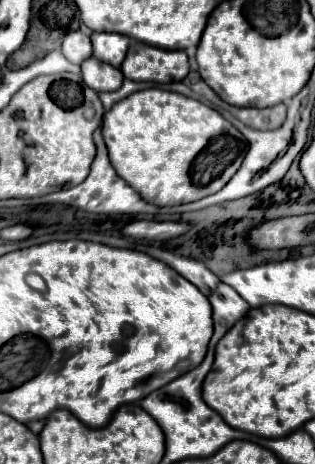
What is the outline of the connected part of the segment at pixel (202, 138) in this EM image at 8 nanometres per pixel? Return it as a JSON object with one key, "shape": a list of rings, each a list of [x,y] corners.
{"shape":[[[160,88],[134,92],[116,102],[104,114],[102,138],[118,176],[128,182],[128,186],[138,190],[146,202],[152,200],[156,206],[186,204],[218,192],[240,168],[248,146],[246,138],[210,106],[176,92],[164,92]]]}

